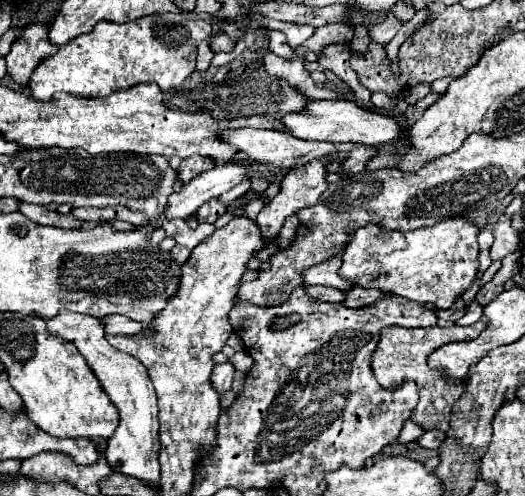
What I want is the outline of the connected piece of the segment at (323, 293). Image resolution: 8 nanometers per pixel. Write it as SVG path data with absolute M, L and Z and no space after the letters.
M307 286L307 292L311 294L311 298L315 300L323 300L323 302L343 302L345 294L341 290L335 290L335 288L327 288L327 286Z

